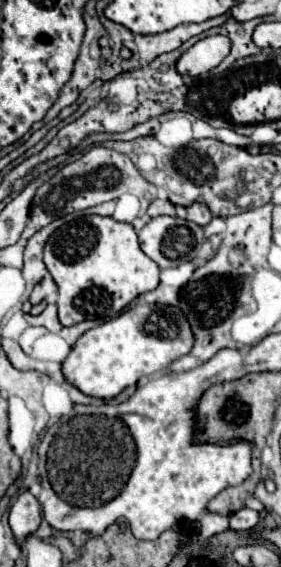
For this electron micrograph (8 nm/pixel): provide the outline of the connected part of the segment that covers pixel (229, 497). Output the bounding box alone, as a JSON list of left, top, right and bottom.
[208,456,262,514]

